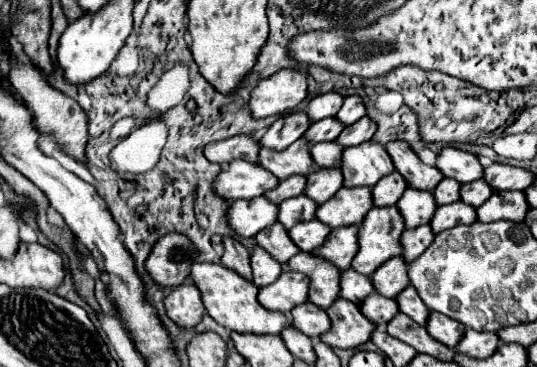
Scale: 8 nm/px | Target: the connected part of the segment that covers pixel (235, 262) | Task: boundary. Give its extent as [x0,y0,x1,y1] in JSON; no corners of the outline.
[222,238,252,282]

